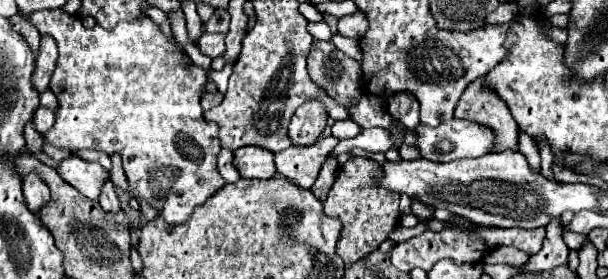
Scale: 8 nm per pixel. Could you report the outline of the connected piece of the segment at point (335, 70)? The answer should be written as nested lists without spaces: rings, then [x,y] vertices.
[[[315,40],[307,58],[311,80],[327,90],[339,104],[351,106],[363,92],[361,64],[345,56],[331,42]]]

